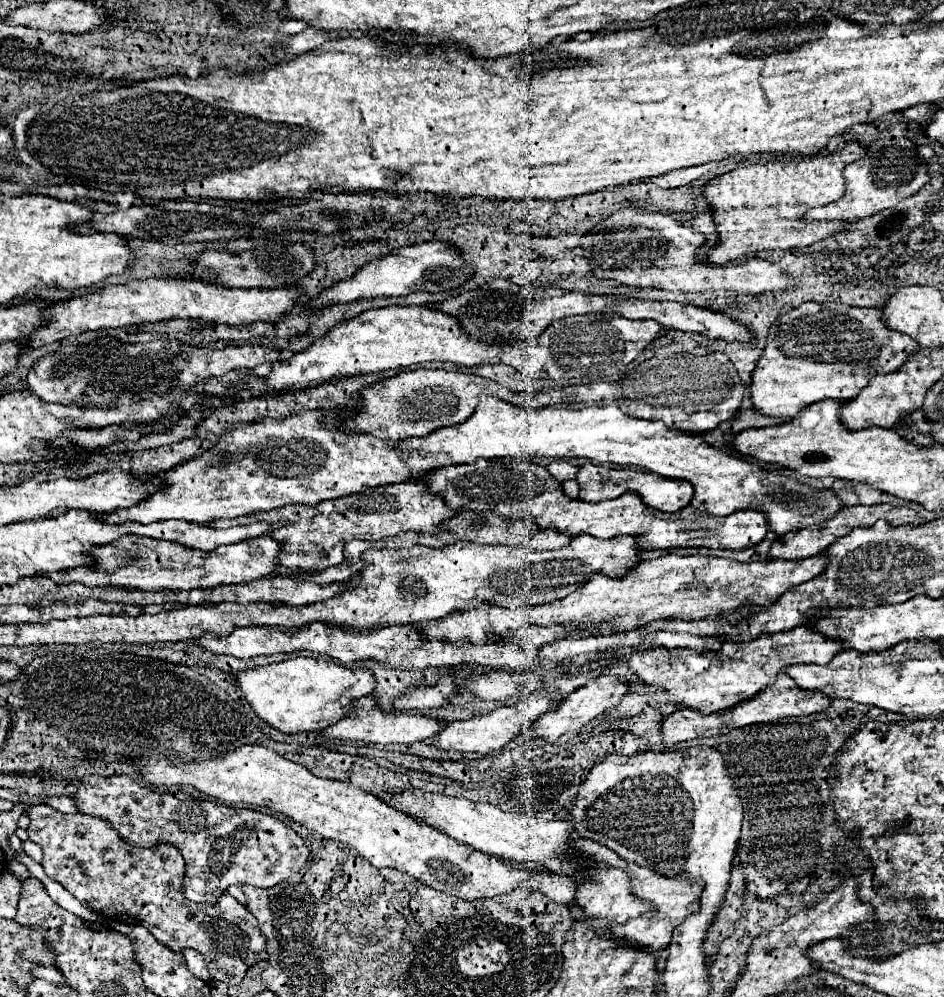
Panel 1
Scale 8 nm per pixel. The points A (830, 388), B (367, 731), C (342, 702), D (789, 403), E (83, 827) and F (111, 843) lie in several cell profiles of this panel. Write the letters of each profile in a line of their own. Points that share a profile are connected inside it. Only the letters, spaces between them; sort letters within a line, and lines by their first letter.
A D
B
C
E F

